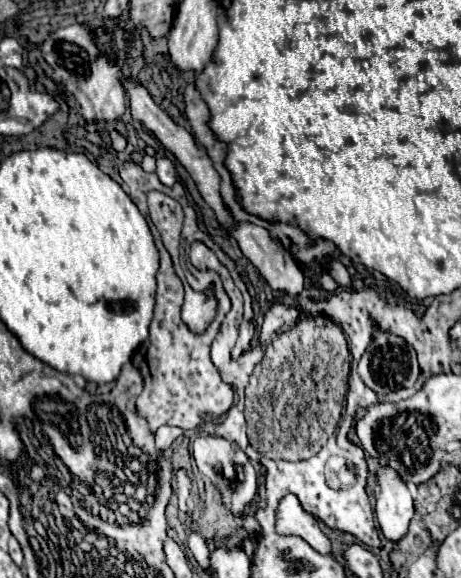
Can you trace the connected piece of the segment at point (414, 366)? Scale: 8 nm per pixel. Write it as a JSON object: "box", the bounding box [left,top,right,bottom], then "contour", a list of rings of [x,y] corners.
{"box":[358,331,420,395],"contour":[[[380,331],[372,339],[370,347],[364,351],[364,355],[358,363],[358,375],[366,383],[366,387],[370,387],[378,395],[386,395],[390,391],[398,391],[402,387],[412,387],[420,375],[416,351],[402,337],[396,337],[390,331]]]}

